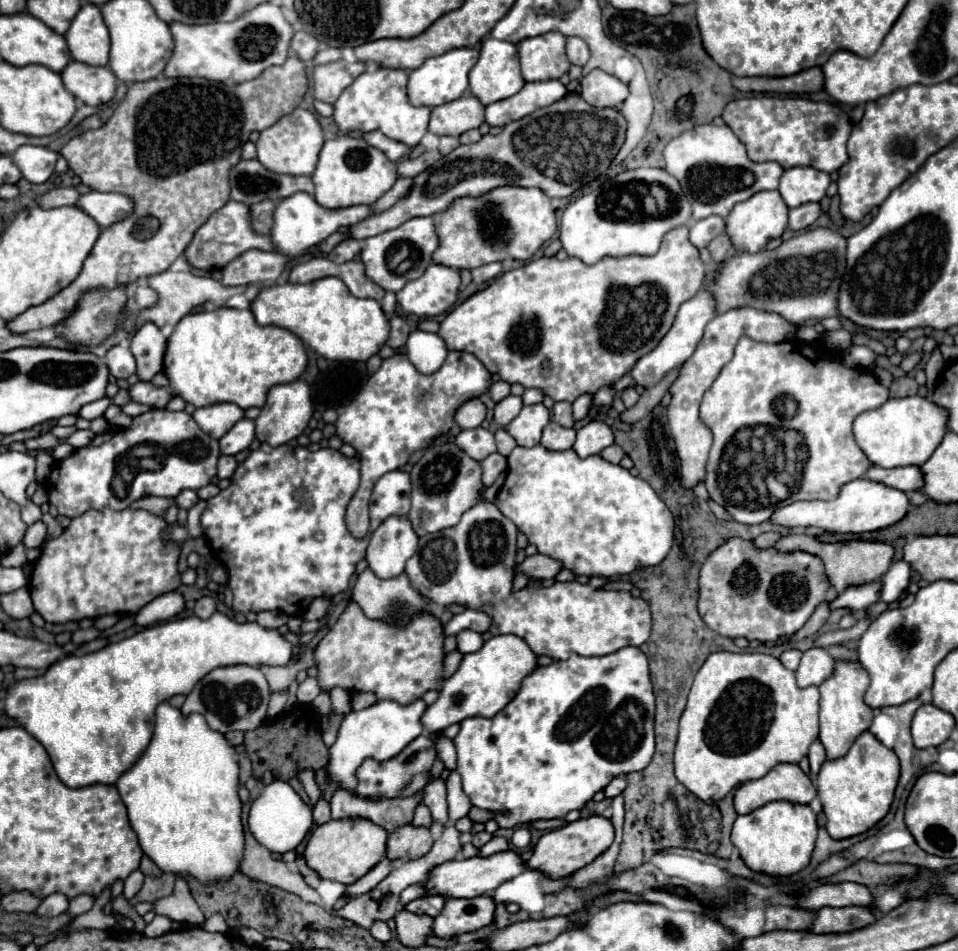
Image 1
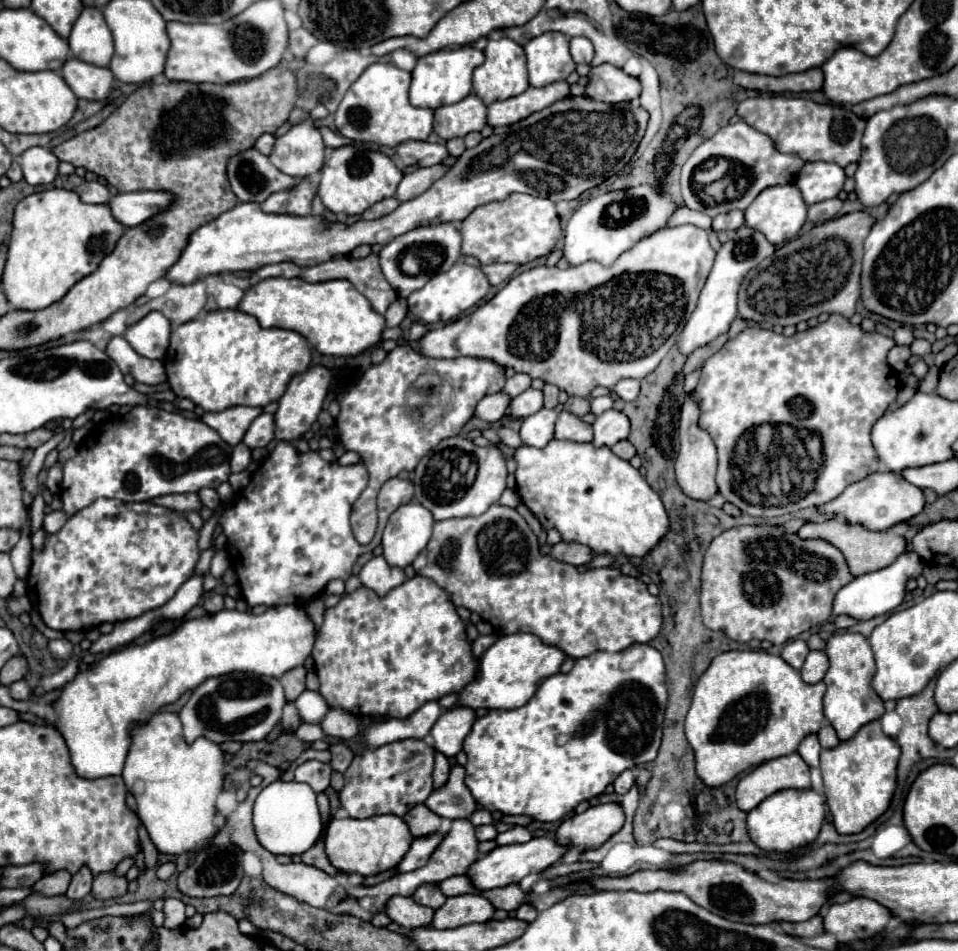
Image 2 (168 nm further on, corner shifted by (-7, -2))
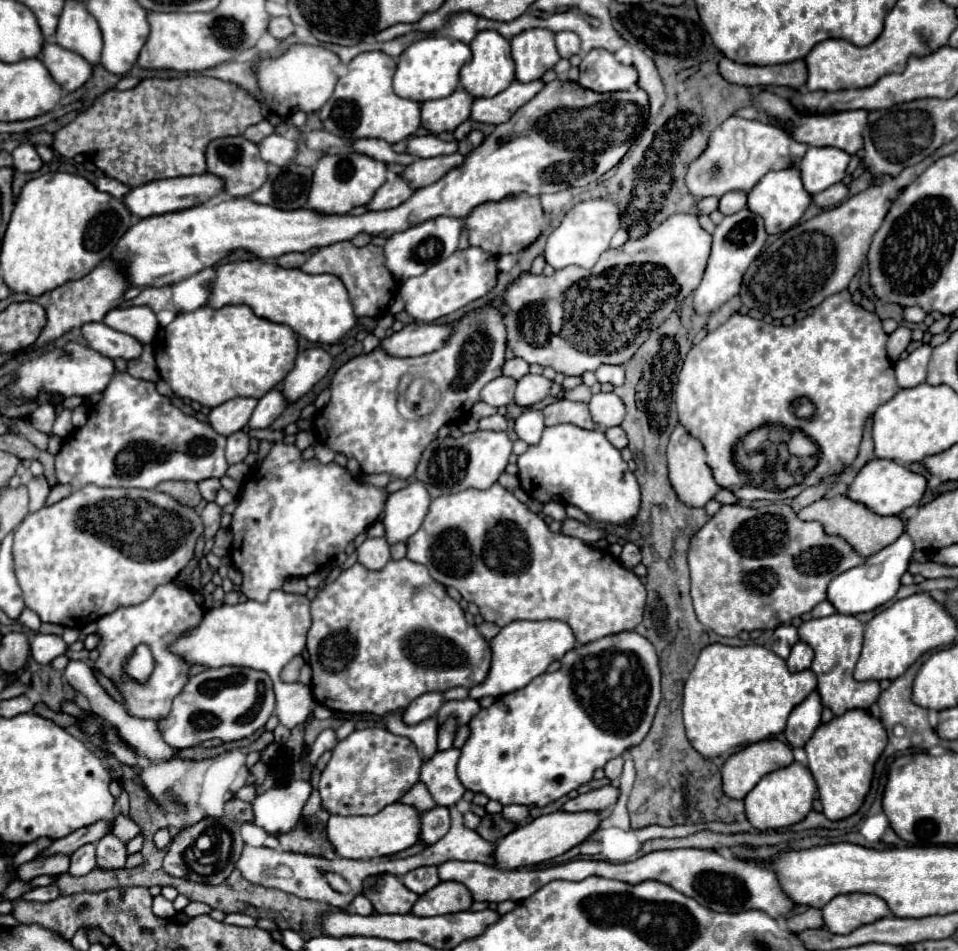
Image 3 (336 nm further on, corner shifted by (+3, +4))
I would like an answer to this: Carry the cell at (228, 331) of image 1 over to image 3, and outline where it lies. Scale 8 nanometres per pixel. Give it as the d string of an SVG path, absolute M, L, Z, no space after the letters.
M203 305L177 317L157 333L153 341L161 379L177 397L189 397L209 409L235 399L261 399L293 369L297 357L297 335L291 327L253 315L247 305L225 305L213 309Z

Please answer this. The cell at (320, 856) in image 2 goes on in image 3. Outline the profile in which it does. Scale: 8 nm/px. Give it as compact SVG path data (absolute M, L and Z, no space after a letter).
M313 791L303 807L301 823L293 831L289 831L289 835L279 837L283 851L337 859L337 853L333 851L333 845L325 835L327 819L329 819L329 811L323 807L319 791Z

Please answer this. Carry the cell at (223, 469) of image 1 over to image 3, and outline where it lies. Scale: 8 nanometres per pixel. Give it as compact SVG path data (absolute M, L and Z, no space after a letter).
M237 431L227 437L227 463L241 463L249 453L249 435L247 431Z

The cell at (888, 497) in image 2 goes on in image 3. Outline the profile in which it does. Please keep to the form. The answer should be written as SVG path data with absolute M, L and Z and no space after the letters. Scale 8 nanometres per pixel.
M873 459L853 477L853 481L849 483L847 497L855 503L865 505L873 513L887 517L887 515L899 515L903 509L917 505L925 493L925 487L927 487L925 477L907 471L905 467L897 465L895 461Z

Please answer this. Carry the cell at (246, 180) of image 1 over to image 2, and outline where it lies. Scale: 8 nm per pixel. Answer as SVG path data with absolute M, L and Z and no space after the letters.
M255 147L233 155L227 163L227 177L231 191L239 201L263 203L271 193L291 189L297 179L281 173L271 165L269 157Z

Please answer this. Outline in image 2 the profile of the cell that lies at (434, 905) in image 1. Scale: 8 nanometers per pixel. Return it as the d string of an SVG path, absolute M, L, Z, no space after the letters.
M437 883L421 885L421 887L413 893L413 899L415 899L419 905L427 905L427 907L431 907L431 909L439 909L439 907L445 903L445 895L441 893L441 889L439 889Z

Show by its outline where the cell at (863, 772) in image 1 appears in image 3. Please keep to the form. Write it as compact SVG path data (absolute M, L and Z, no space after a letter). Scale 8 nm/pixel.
M851 709L841 717L833 717L829 723L819 725L815 735L805 743L809 757L809 769L819 787L819 799L823 803L823 815L831 821L851 817L865 801L873 769L887 745L887 731L877 717L863 709Z

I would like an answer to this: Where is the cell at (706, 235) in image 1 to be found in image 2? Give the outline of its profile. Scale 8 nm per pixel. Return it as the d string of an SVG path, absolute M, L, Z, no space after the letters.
M735 209L735 211L731 211L731 213L717 215L717 217L713 219L713 229L715 229L715 231L723 231L723 229L739 229L743 223L745 223L743 211Z

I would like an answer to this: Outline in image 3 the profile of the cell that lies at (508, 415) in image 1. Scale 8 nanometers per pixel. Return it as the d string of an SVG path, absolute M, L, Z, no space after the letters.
M525 375L523 379L517 381L513 403L517 403L519 407L529 407L545 399L549 395L549 389L551 381L547 381L543 375Z

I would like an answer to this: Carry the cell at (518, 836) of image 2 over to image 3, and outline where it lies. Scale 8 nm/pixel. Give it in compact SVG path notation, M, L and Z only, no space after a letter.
M507 805L507 807L503 807L503 817L505 817L509 823L517 825L517 827L525 823L527 815L529 815L529 809L527 809L525 805Z

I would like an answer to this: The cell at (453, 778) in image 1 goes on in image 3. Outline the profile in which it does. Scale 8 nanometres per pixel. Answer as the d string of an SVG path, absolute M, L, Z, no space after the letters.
M447 749L433 755L433 759L425 761L421 767L421 783L425 783L427 791L441 807L453 807L465 793L457 777L457 759L459 749Z

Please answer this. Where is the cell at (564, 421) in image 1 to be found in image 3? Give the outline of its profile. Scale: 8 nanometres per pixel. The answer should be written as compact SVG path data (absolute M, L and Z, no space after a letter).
M579 385L575 389L569 389L569 391L563 391L563 397L569 399L569 401L581 401L581 403L589 403L591 399L591 391L587 385Z

